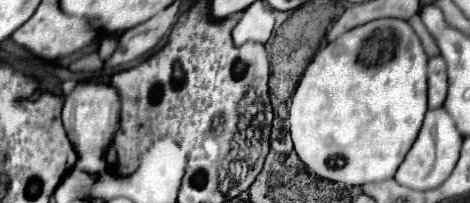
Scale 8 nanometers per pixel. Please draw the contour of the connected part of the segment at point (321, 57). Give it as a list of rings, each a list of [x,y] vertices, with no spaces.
[[[402,19],[370,21],[318,49],[298,83],[288,117],[294,151],[306,171],[342,185],[364,185],[394,177],[418,137],[426,113],[426,61],[418,35]]]

